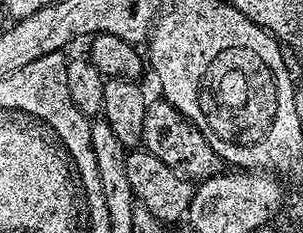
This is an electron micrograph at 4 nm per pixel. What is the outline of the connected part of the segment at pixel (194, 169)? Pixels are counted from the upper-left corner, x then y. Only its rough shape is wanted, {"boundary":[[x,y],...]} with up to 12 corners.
{"boundary":[[150,99],[144,151],[185,180],[220,176],[221,157],[171,102]]}

